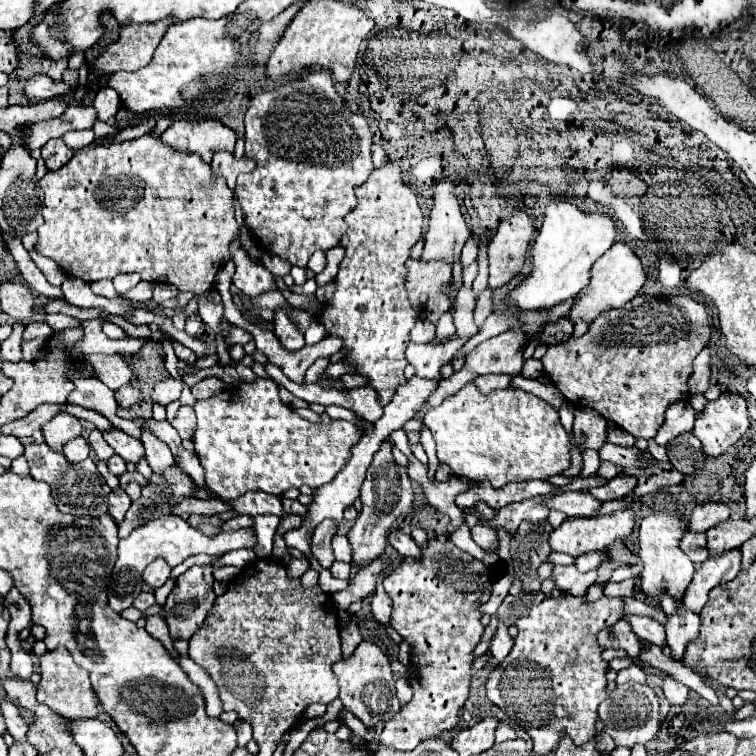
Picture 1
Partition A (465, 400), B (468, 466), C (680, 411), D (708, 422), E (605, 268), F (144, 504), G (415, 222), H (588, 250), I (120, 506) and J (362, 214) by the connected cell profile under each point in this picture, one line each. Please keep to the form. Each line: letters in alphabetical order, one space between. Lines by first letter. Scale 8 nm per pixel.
A B
C
D
E
F
G J
H
I

